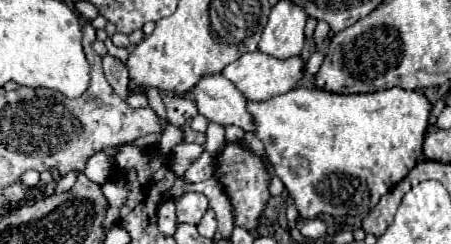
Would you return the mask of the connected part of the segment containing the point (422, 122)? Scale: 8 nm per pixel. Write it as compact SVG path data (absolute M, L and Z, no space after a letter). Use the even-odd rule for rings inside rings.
M293 88L287 94L265 102L247 102L247 112L255 122L255 136L265 144L275 176L279 176L293 198L301 220L317 214L357 216L367 214L383 194L401 182L417 164L423 146L423 134L431 112L429 100L417 90L379 90L371 94L335 94L319 88ZM361 182L361 208L357 190Z

